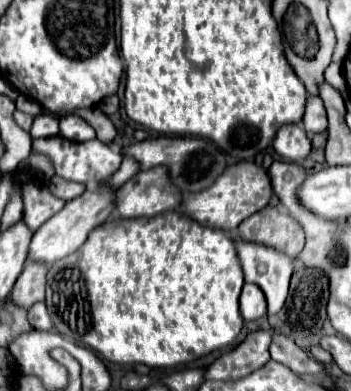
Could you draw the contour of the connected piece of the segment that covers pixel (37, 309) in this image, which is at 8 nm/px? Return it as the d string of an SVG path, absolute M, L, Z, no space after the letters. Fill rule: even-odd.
M39 301L39 303L31 305L31 309L29 309L29 323L31 323L33 329L39 329L39 331L49 331L53 327L45 303Z

